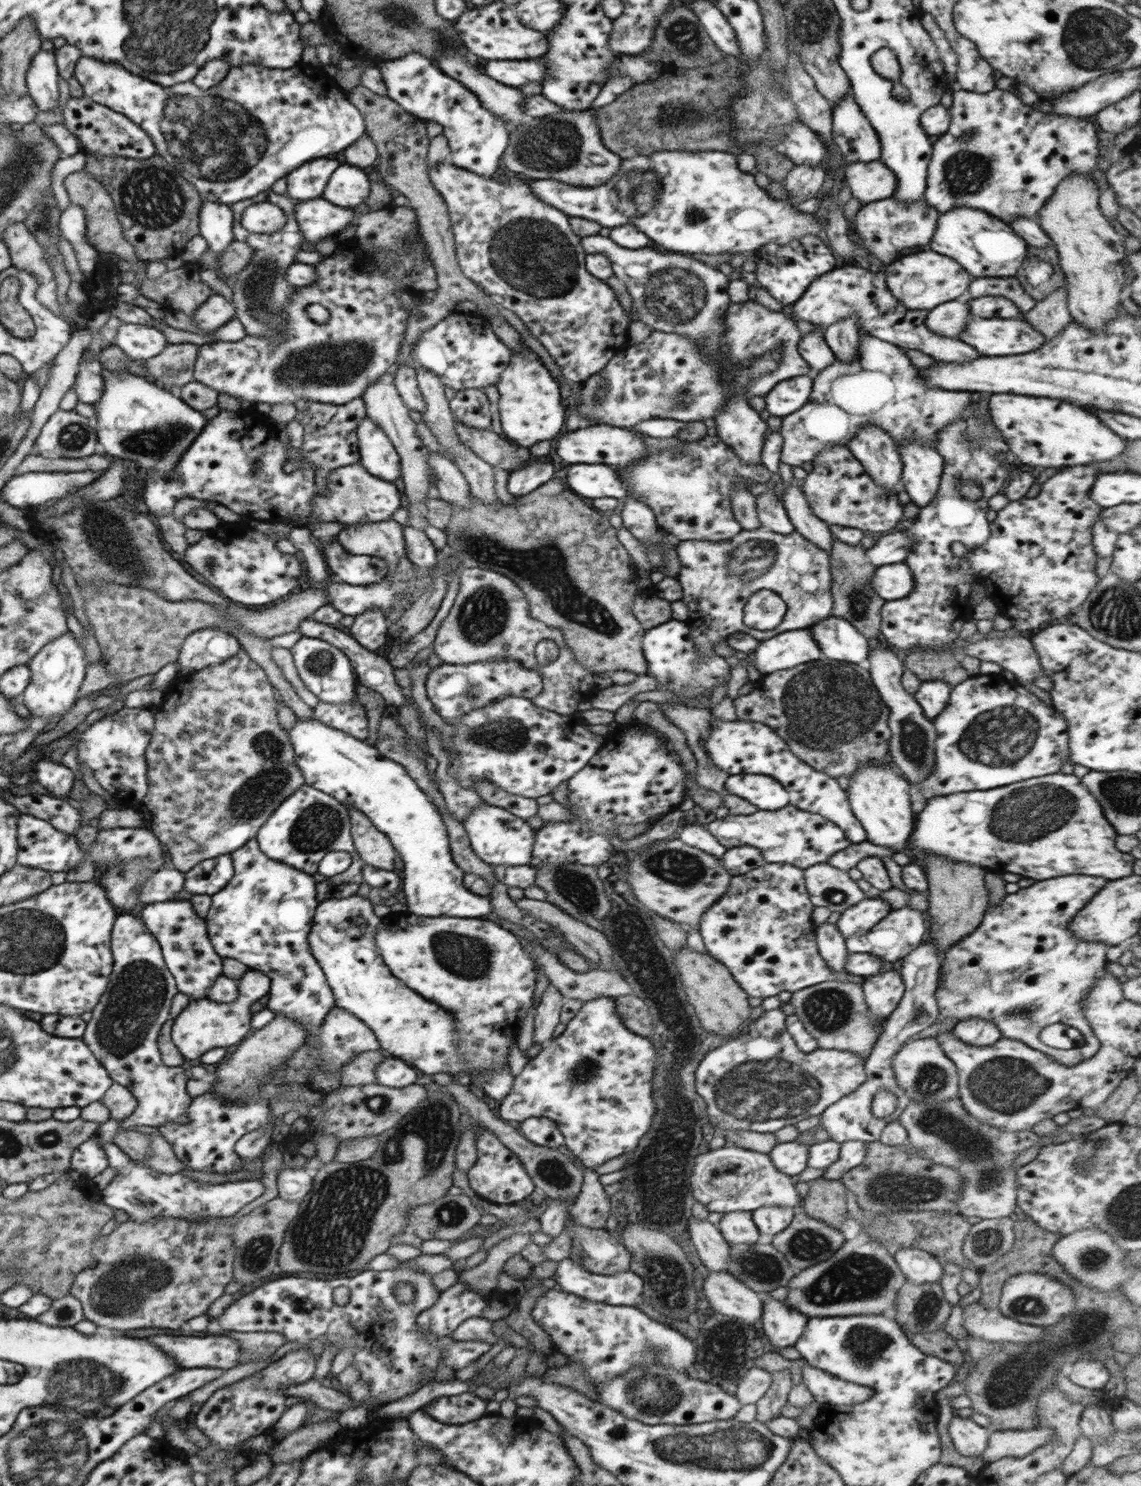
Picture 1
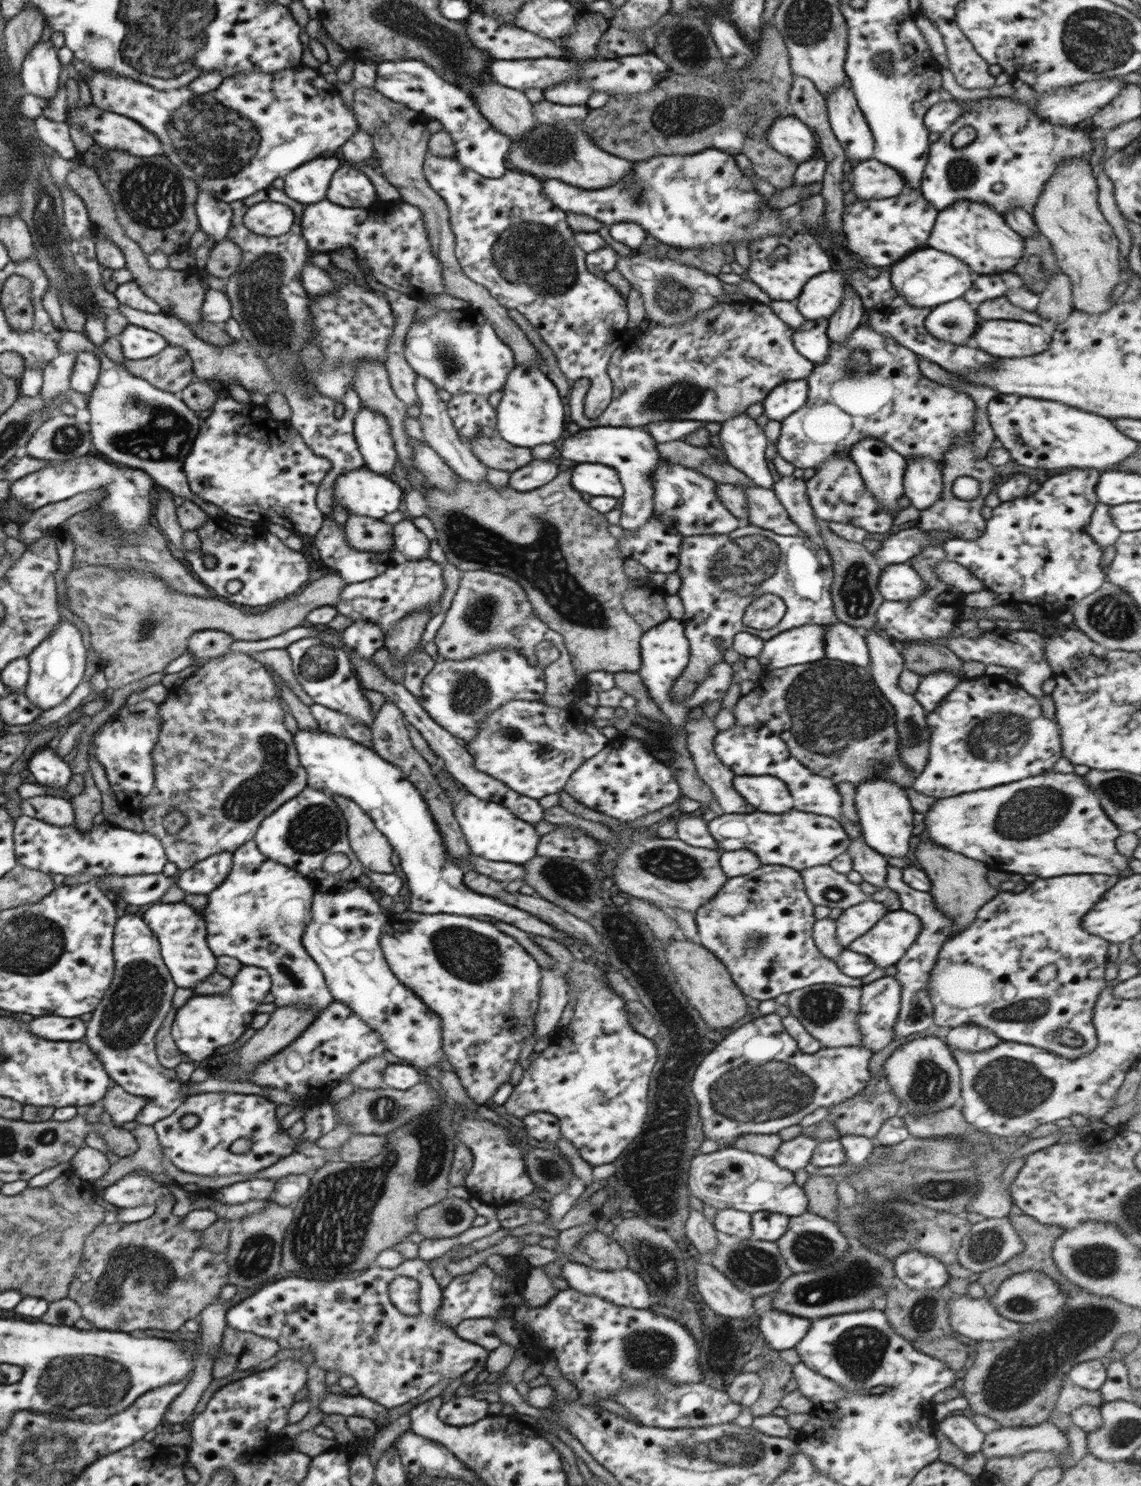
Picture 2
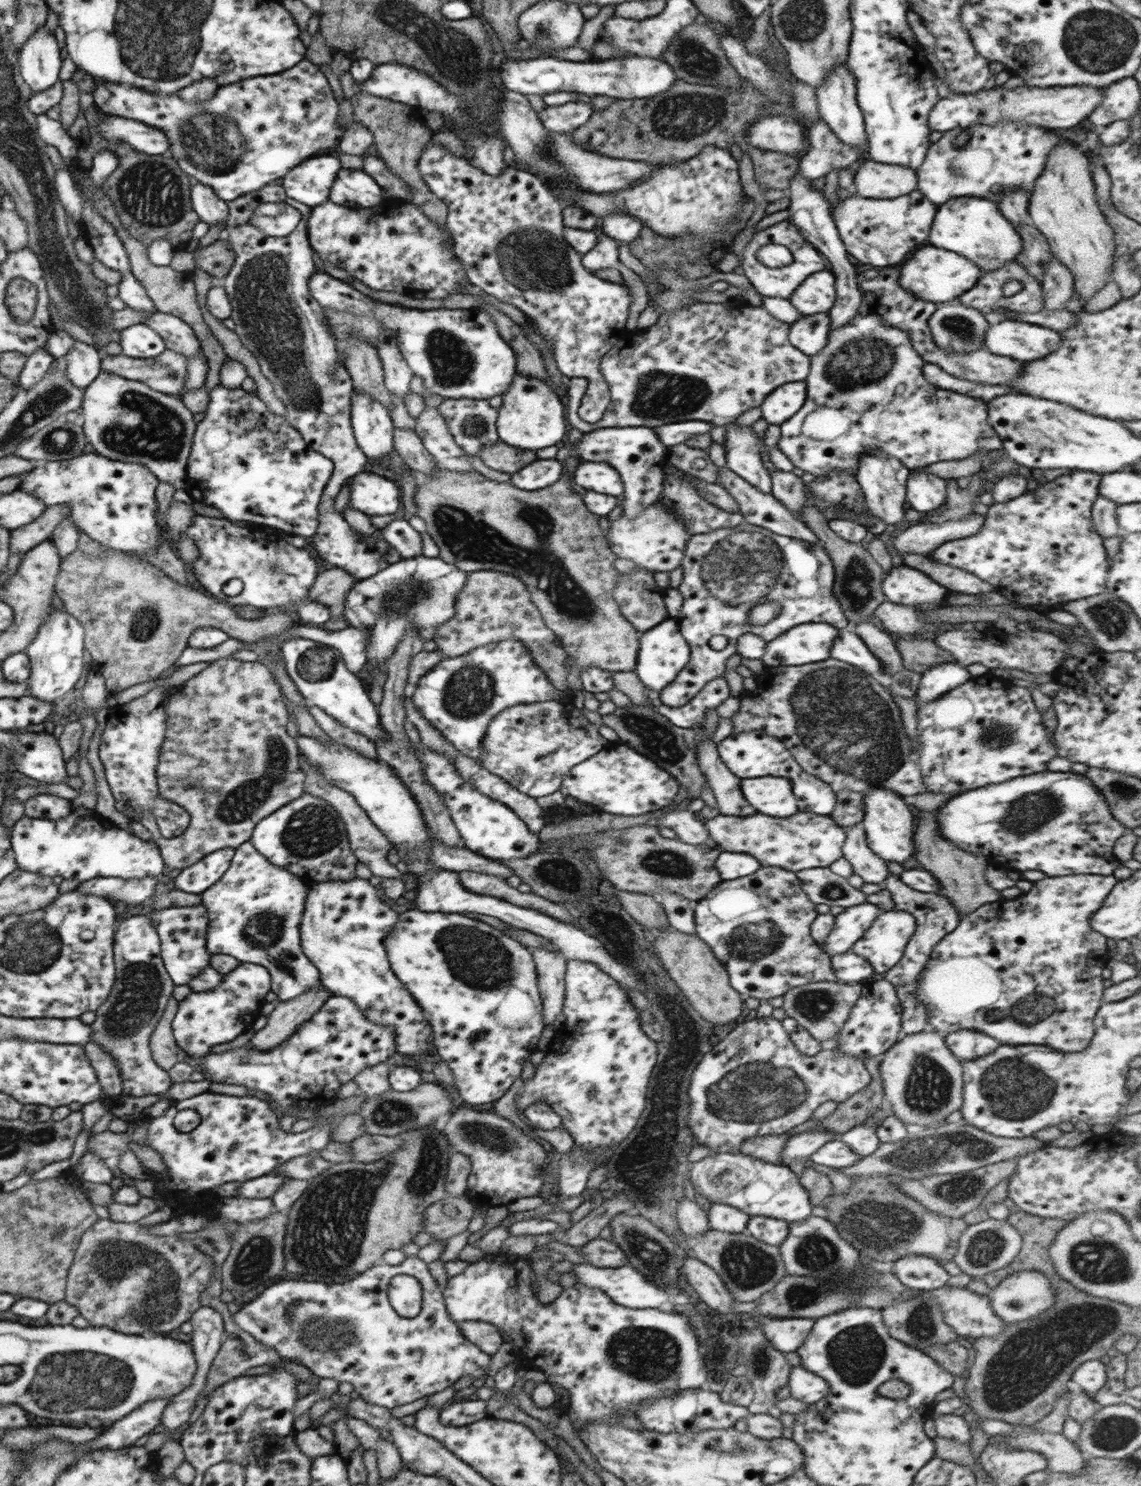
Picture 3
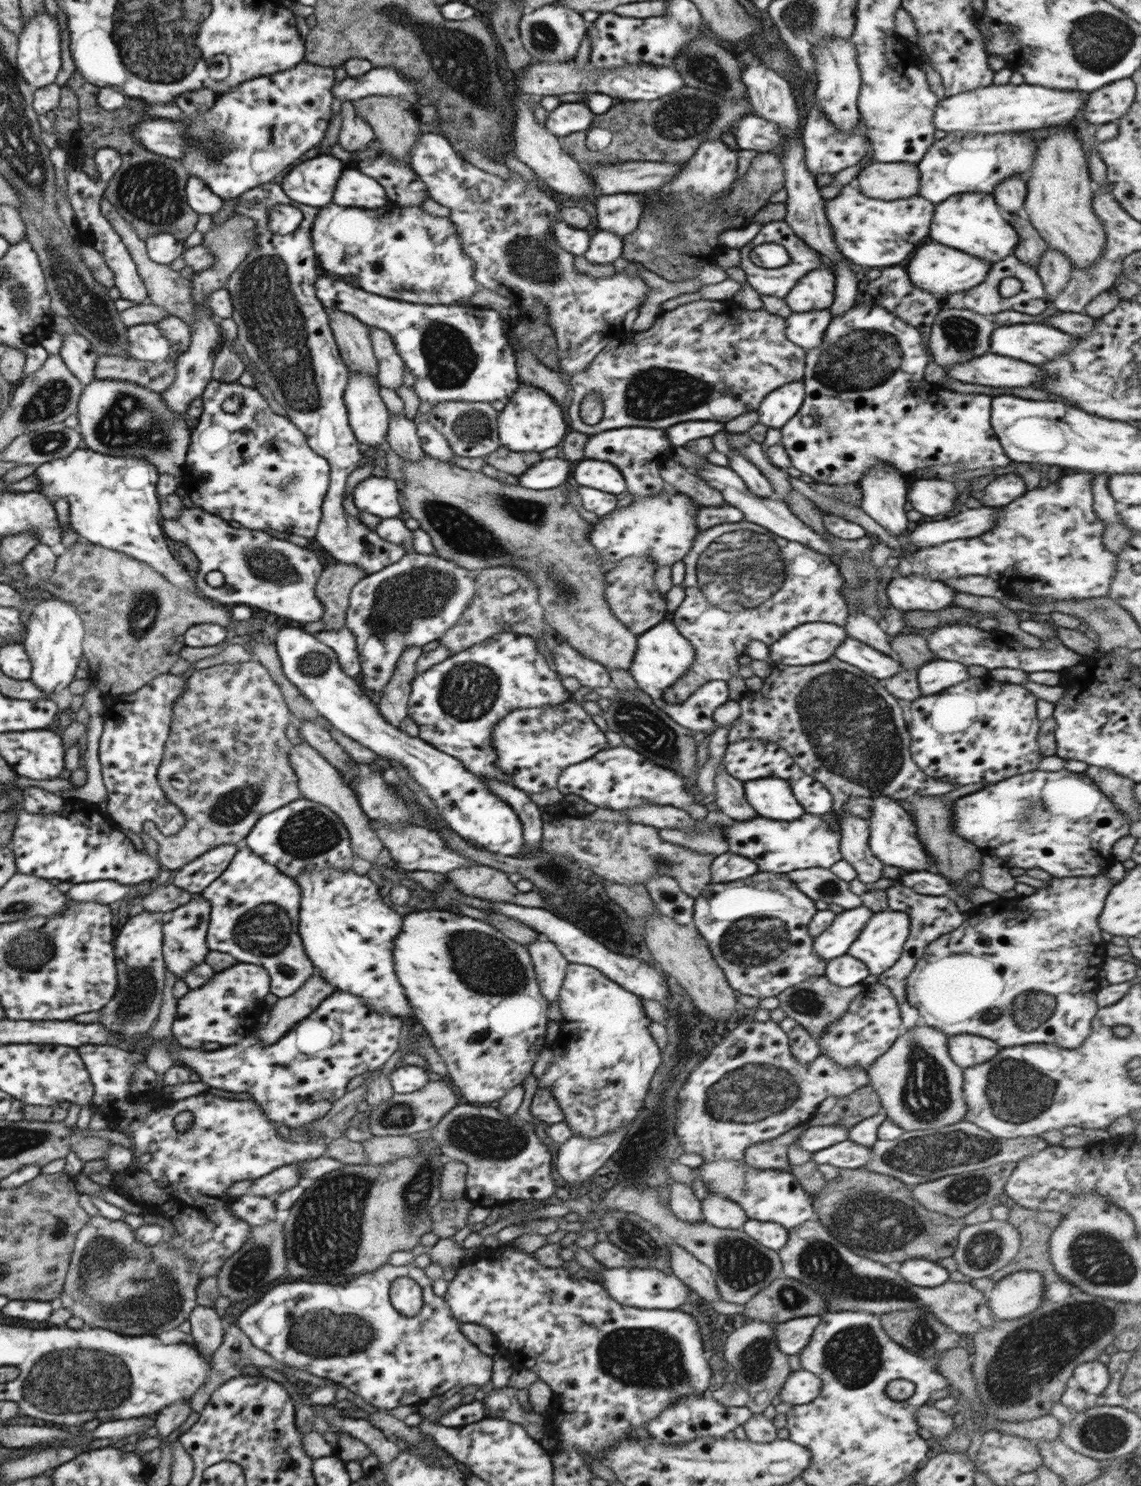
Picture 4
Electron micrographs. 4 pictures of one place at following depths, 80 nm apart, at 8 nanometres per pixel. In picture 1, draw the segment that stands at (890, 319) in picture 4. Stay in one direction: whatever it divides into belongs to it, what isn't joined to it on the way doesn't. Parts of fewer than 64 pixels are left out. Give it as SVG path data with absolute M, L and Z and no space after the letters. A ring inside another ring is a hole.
M862 333L858 343L858 356L859 359L851 363L842 362L840 359L836 358L830 366L813 374L813 387L808 402L805 403L802 409L798 409L795 413L788 414L788 416L783 417L782 419L781 427L779 428L783 438L781 450L782 463L789 464L790 466L802 466L804 462L812 463L821 450L829 448L830 446L836 446L837 444L847 445L857 435L859 429L867 424L875 424L876 426L883 428L893 438L893 441L897 446L898 444L903 444L905 440L909 440L909 438L918 438L919 442L923 442L925 446L936 447L937 440L939 439L939 432L943 430L945 426L948 426L957 420L963 420L963 410L969 405L971 397L973 396L971 391L951 391L929 387L925 382L920 380L919 370L912 364L910 358L904 353L903 348L877 339L868 333Z

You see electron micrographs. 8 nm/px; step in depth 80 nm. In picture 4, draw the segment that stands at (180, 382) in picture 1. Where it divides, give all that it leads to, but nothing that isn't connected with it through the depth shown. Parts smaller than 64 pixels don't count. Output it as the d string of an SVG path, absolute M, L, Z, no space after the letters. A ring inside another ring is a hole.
M99 355L94 367L98 380L124 380L161 393L175 381L176 360L146 362L126 356Z

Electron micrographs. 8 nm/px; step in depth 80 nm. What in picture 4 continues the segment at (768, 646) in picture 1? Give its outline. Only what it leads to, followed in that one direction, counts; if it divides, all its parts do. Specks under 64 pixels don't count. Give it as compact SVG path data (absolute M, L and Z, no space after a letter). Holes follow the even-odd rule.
M829 622L806 623L769 647L768 662L806 666L824 662L842 645L847 633L843 626Z

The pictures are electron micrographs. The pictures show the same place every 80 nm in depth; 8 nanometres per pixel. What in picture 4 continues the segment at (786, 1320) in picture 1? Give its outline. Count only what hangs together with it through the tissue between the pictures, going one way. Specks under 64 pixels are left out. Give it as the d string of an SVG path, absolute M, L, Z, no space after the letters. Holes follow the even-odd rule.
M808 1315L774 1323L778 1348L787 1355L799 1354L810 1342L820 1321L820 1316Z

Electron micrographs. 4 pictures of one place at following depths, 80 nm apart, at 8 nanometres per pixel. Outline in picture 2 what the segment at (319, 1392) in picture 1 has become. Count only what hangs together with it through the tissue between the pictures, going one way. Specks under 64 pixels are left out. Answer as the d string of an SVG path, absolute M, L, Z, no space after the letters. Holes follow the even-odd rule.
M332 1393L323 1396L319 1410L327 1414L340 1414L351 1419L355 1416L369 1418L376 1422L387 1414L387 1408L362 1395L340 1395Z

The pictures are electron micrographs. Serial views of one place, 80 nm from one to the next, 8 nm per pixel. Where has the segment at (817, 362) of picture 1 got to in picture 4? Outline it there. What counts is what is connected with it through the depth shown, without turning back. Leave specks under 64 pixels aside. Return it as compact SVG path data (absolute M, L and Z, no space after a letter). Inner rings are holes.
M829 309L790 313L786 319L785 335L805 351L816 348L822 342L832 317Z

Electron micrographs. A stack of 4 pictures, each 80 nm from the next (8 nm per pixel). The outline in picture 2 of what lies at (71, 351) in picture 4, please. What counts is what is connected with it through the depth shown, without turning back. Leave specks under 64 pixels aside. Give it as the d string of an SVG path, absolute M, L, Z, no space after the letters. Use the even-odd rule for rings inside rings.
M80 351L70 375L71 388L88 398L98 380L100 367L98 356L92 352Z

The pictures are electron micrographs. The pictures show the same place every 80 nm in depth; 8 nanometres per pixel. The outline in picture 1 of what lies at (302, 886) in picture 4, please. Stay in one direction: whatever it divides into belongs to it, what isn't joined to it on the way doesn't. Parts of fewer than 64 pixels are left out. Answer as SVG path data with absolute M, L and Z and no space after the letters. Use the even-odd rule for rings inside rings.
M357 892L346 898L329 898L318 903L308 935L309 949L322 967L335 998L335 1007L364 1022L375 1034L380 1047L395 1058L428 1075L447 1072L467 1080L470 1074L472 1082L485 1094L498 1102L504 1100L515 1079L509 1065L503 1068L489 1066L483 1072L469 1070L466 1059L460 1055L460 1036L454 1017L438 1004L406 988L385 965L375 943L380 924L381 918L374 913L370 899Z

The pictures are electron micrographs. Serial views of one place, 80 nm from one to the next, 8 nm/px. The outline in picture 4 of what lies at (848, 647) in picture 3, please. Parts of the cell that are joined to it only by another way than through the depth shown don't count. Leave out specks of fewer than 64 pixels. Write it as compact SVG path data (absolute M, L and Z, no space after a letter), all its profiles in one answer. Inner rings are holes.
M848 636L842 641L842 645L835 650L833 656L842 662L855 666L879 681L890 678L903 669L901 663L891 656Z

